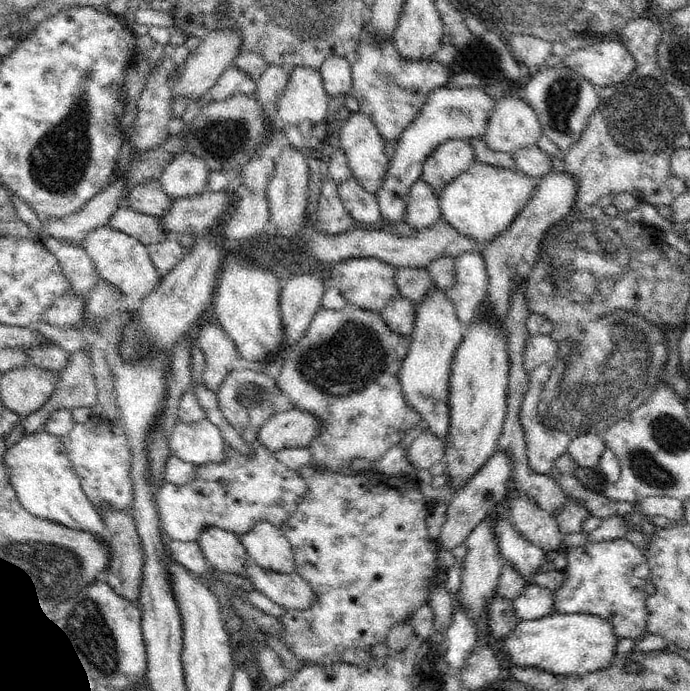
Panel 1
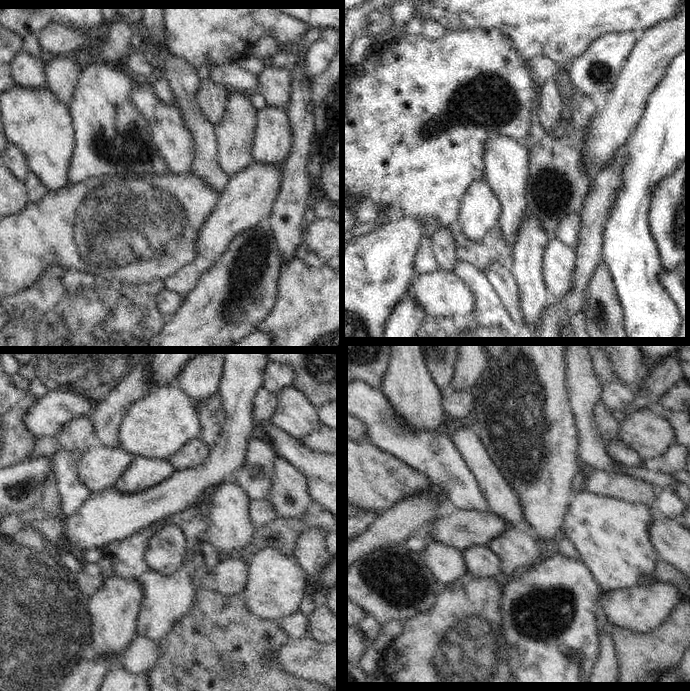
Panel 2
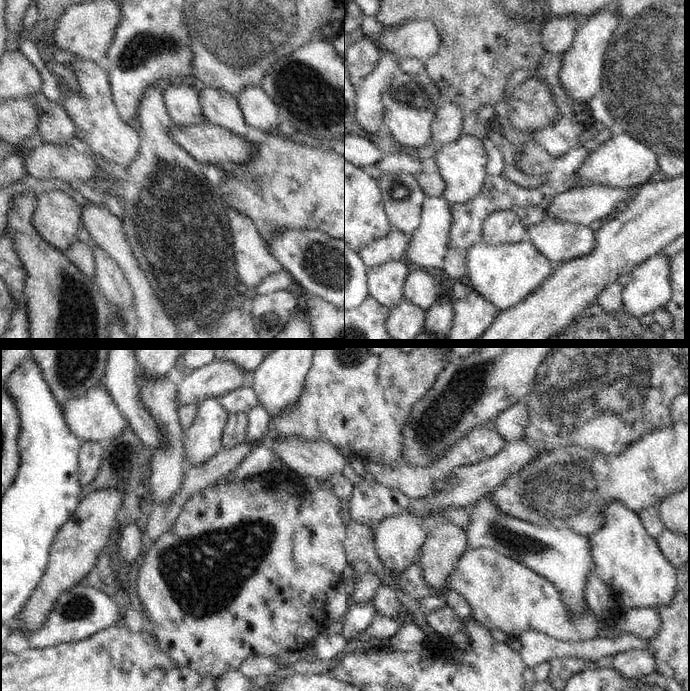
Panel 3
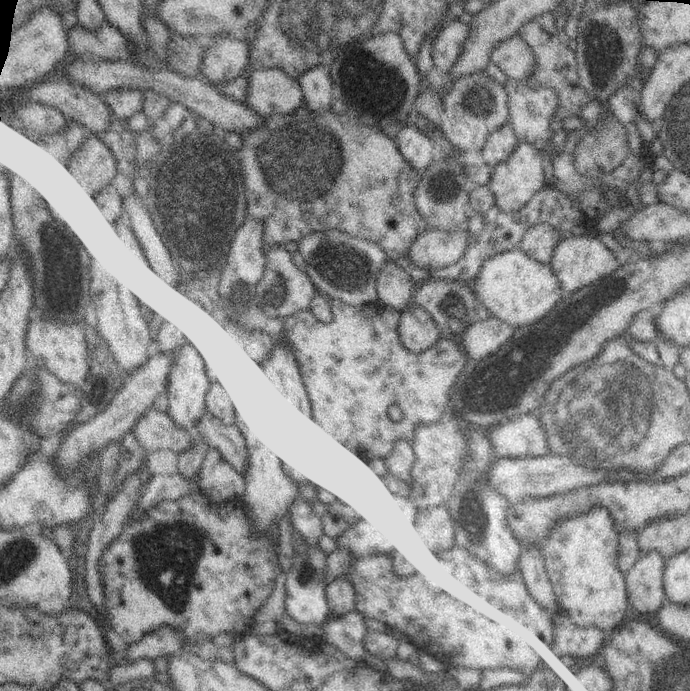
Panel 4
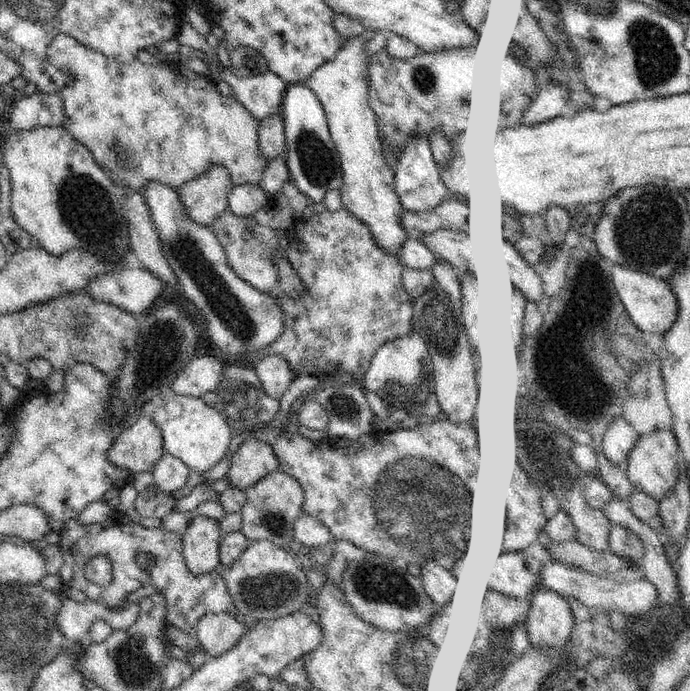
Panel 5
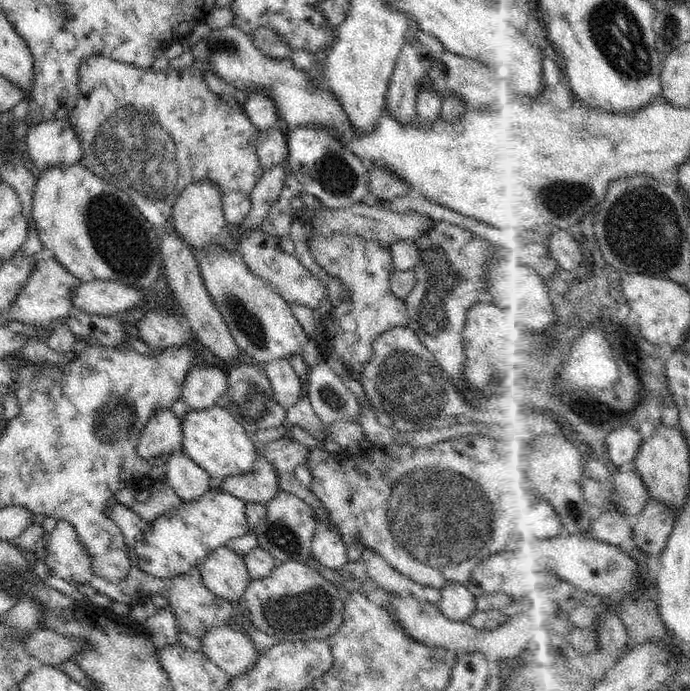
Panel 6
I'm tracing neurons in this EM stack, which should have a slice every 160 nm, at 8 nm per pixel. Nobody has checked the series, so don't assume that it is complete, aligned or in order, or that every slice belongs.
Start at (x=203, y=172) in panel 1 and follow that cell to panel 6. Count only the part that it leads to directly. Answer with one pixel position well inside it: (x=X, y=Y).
(x=459, y=604)

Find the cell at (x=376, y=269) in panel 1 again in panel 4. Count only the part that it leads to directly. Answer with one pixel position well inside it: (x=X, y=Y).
(x=394, y=288)

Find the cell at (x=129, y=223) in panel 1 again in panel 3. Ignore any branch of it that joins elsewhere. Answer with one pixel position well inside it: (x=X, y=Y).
(x=182, y=105)

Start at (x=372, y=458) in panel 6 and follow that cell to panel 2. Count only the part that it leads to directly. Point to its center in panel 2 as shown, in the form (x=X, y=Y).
(x=371, y=480)

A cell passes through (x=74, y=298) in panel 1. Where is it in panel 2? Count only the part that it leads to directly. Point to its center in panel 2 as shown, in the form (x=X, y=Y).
(x=631, y=490)

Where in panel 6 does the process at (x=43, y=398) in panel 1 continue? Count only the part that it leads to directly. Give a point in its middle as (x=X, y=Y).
(x=663, y=461)

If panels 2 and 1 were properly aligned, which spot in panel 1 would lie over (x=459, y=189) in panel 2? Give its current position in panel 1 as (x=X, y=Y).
(x=291, y=534)

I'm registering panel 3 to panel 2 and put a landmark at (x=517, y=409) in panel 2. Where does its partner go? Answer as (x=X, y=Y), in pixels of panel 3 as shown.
(x=193, y=268)

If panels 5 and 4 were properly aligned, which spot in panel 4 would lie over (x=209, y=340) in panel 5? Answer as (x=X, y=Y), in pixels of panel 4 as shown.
(x=470, y=374)

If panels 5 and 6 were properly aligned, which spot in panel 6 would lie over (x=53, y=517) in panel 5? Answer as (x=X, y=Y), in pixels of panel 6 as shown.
(x=62, y=511)

